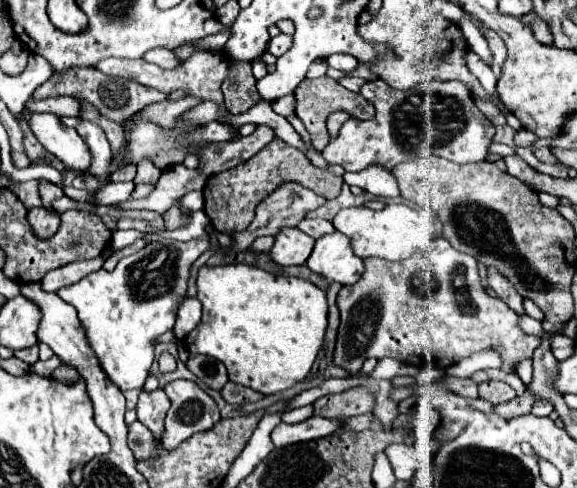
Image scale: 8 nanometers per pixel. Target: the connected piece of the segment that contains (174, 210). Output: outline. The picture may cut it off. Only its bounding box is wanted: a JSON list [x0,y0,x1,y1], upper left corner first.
[165,202,189,230]

